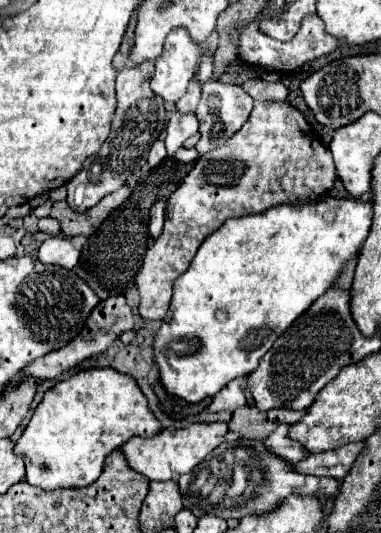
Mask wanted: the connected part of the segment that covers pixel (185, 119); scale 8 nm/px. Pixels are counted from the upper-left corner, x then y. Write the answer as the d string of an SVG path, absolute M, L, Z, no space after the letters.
M178 110L172 112L166 128L166 150L168 156L174 156L178 148L182 148L182 142L198 132L198 120L194 114L182 114Z

